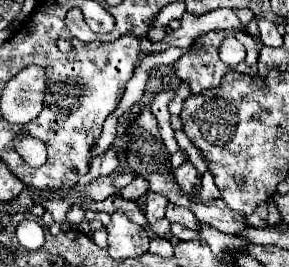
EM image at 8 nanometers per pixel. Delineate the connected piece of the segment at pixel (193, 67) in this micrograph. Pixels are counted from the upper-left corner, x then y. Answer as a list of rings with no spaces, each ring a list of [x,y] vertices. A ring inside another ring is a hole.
[[[227,30],[223,34],[205,34],[195,40],[193,52],[175,62],[177,78],[189,82],[193,94],[219,86],[221,78],[227,74],[227,64],[219,60],[219,46],[225,38]]]

